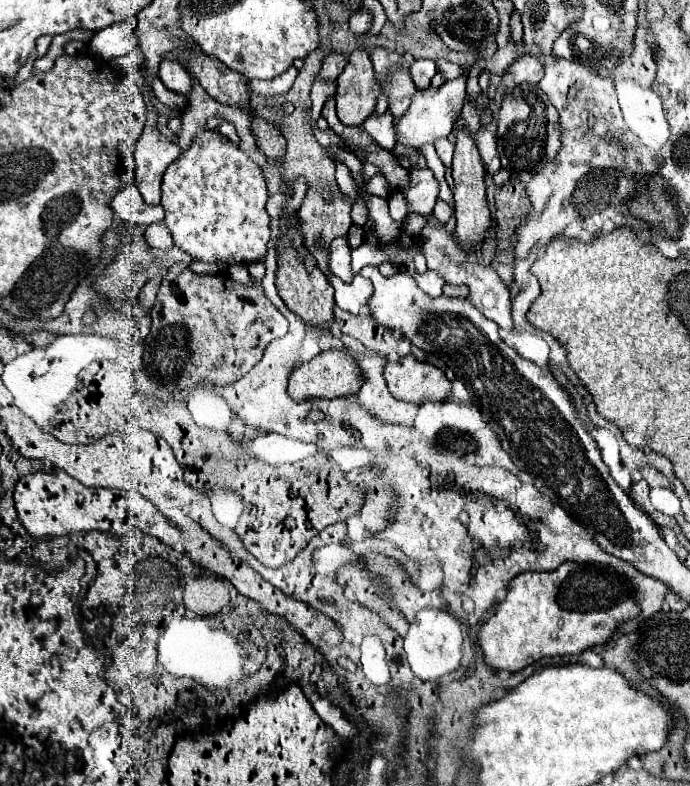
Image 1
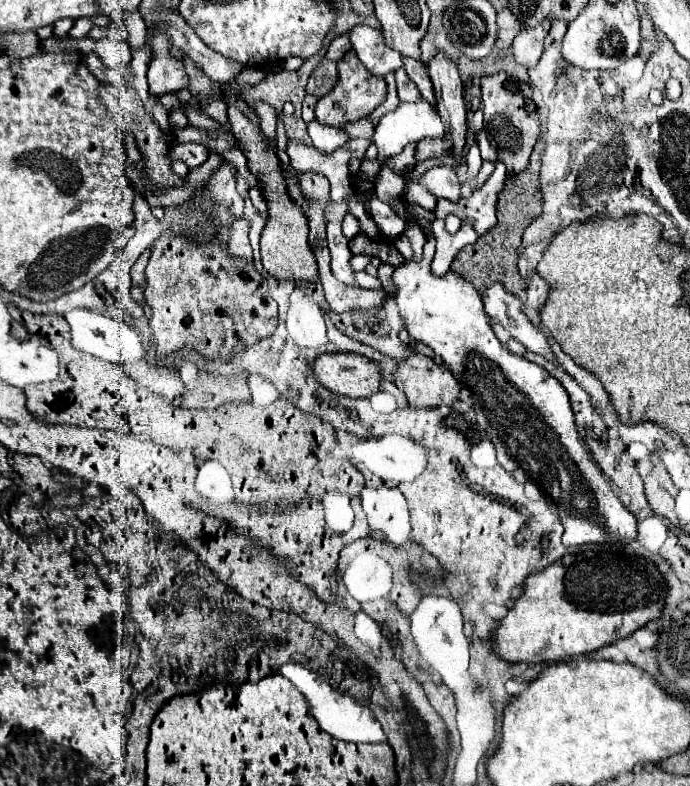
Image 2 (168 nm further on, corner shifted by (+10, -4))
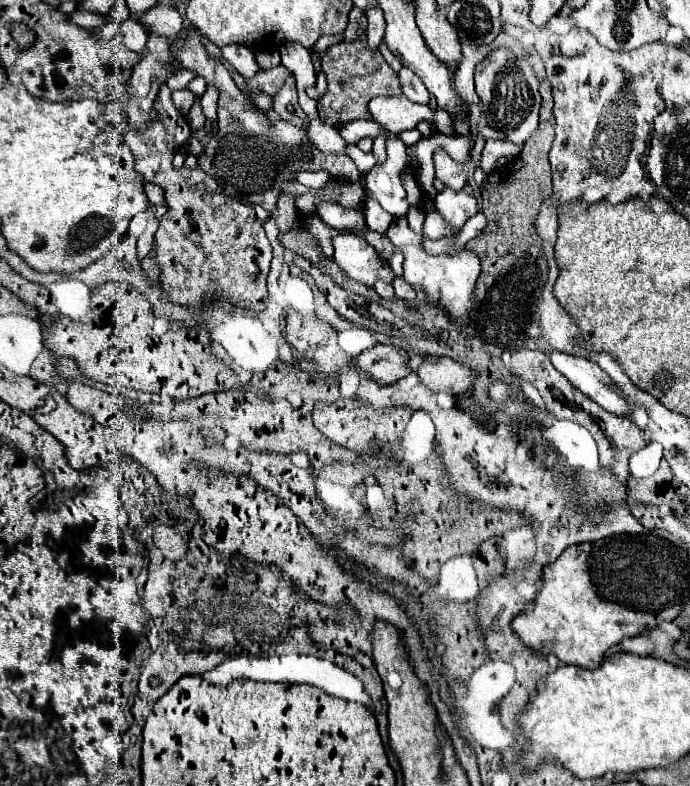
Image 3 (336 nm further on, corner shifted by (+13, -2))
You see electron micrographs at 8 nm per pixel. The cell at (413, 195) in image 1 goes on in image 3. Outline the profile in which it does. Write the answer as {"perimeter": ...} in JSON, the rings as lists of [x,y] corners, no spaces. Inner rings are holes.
{"perimeter":[[[445,150],[435,152],[435,172],[437,178],[453,190],[461,190],[467,184],[465,166],[461,162],[455,162]]]}

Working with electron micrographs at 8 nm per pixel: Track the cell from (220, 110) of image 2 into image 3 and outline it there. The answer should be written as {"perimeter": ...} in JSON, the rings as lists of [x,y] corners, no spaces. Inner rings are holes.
{"perimeter":[[[279,64],[271,70],[261,70],[253,80],[247,80],[247,86],[253,90],[263,90],[269,96],[275,96],[287,76],[291,76],[291,72],[283,64]]]}

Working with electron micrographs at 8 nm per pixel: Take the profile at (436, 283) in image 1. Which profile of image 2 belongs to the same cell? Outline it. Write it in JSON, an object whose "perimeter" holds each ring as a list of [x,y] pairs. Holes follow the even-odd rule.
{"perimeter":[[[434,220],[430,230],[436,236],[436,256],[432,260],[432,274],[440,278],[450,270],[454,256],[464,246],[474,244],[474,240],[478,240],[478,234],[472,230],[470,224],[462,224],[462,228],[456,234],[448,234],[444,230],[444,220]]]}

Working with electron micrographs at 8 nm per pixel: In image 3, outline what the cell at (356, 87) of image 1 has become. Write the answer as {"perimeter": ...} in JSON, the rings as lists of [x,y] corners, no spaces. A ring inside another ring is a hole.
{"perimeter":[[[365,34],[353,42],[339,42],[329,46],[327,54],[321,58],[321,66],[327,76],[327,92],[317,100],[317,110],[319,118],[333,128],[341,128],[353,120],[371,120],[367,104],[375,96],[401,94],[399,74],[385,62],[379,50],[367,48]]]}

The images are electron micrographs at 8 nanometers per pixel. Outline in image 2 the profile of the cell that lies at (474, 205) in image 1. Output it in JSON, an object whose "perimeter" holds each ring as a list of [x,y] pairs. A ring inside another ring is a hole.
{"perimeter":[[[438,54],[430,60],[428,74],[434,86],[436,96],[436,110],[446,126],[446,132],[452,140],[452,156],[458,162],[462,160],[462,152],[466,146],[466,106],[464,106],[464,86],[456,66],[444,56]]]}

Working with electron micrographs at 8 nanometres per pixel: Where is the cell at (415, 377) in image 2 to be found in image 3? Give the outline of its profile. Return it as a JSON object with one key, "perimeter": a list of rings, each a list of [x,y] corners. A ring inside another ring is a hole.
{"perimeter":[[[427,356],[419,364],[417,374],[423,384],[433,392],[449,392],[455,396],[471,390],[473,380],[477,376],[475,370],[447,356]]]}

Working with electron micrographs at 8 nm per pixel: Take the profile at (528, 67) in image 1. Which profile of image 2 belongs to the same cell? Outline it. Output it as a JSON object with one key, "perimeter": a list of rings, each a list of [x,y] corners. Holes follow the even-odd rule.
{"perimeter":[[[540,24],[538,28],[530,28],[530,30],[522,30],[514,44],[512,44],[512,56],[518,64],[526,66],[528,70],[534,68],[540,60],[540,54],[542,54],[542,44],[544,44],[544,38],[548,36],[548,30],[546,24]]]}

